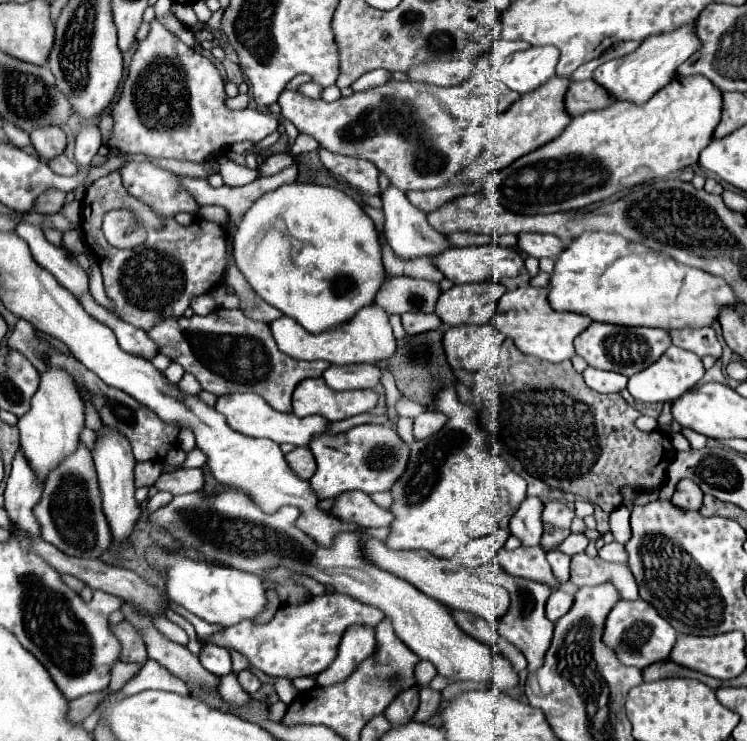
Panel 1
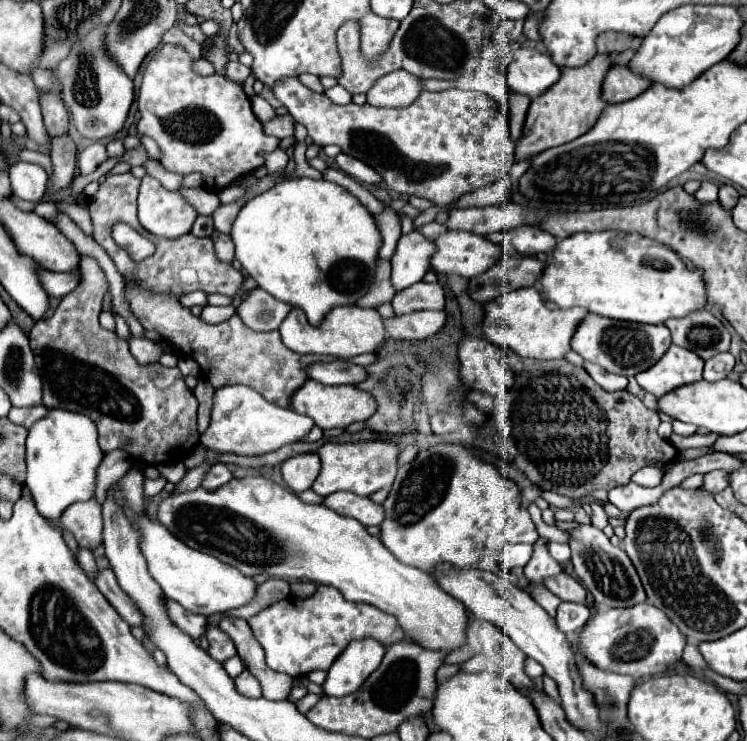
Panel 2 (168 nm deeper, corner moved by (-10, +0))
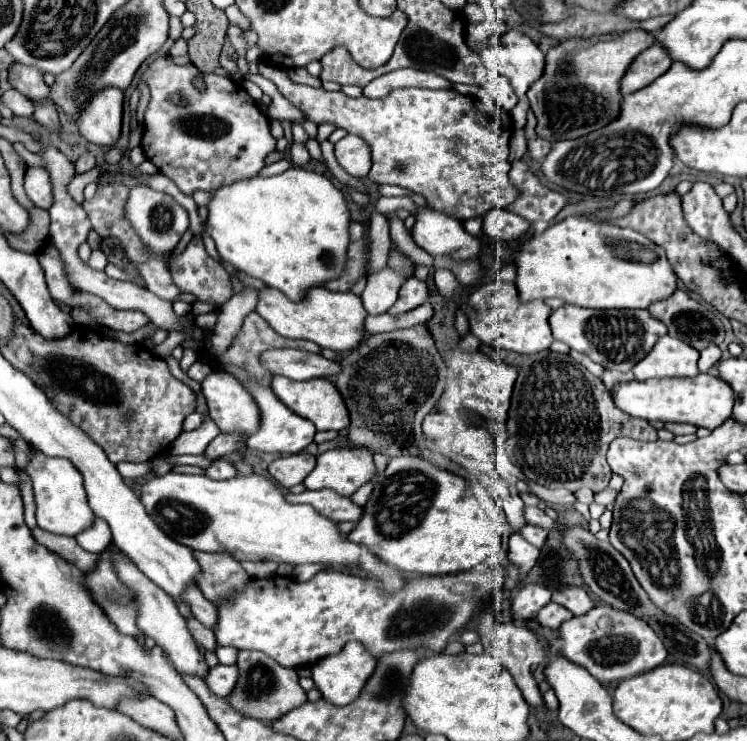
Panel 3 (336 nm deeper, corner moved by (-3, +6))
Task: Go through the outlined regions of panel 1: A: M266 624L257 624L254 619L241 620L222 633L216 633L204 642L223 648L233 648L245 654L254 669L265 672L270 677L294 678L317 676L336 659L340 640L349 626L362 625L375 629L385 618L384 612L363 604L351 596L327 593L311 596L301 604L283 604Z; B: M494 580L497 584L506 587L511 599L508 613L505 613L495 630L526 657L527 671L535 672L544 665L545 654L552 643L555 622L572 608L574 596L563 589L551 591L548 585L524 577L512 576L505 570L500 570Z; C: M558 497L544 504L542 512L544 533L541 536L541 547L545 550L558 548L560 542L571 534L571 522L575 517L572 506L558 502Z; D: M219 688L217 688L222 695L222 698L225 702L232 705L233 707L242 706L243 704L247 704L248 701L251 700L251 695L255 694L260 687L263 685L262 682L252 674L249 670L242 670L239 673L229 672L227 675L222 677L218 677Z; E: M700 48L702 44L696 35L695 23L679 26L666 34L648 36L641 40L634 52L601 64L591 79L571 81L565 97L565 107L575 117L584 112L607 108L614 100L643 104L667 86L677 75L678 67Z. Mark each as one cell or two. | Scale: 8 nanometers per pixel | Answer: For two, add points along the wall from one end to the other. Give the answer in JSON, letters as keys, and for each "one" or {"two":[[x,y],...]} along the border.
{"A":"one","B":{"two":[[551,591],[545,603],[544,613],[554,623]]},"C":{"two":[[543,523],[546,522],[553,526],[570,529]]},"D":{"two":[[237,673],[237,682],[250,695]]},"E":{"two":[[591,78],[599,83],[614,99]]}}

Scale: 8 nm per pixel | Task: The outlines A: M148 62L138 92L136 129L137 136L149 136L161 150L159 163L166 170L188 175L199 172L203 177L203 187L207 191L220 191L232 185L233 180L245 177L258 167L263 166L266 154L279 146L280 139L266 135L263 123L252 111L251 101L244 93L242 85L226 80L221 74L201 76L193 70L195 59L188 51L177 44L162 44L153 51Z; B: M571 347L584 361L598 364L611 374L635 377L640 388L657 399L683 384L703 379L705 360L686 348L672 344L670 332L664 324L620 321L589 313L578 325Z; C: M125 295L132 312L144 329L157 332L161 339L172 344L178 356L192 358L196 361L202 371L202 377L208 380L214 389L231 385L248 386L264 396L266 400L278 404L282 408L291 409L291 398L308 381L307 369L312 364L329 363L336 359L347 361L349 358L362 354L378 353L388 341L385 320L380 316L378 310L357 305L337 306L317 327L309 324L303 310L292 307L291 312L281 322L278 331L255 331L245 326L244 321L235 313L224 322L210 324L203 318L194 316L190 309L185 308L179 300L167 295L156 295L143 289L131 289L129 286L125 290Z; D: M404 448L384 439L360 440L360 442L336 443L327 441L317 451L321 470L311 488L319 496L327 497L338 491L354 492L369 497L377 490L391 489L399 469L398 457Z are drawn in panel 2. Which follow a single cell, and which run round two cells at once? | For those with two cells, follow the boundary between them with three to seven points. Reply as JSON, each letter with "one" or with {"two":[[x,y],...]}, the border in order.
{"A":"one","B":{"two":[[671,343],[664,354],[652,366],[634,376]]},"C":{"two":[[278,330],[281,341],[288,348],[299,354],[329,354],[336,358]]},"D":"one"}

